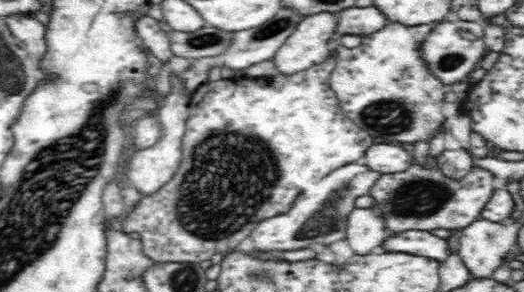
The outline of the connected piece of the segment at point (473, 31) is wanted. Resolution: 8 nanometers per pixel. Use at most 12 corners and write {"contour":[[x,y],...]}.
{"contour":[[444,21],[418,45],[426,70],[462,82],[488,53],[478,22]]}

